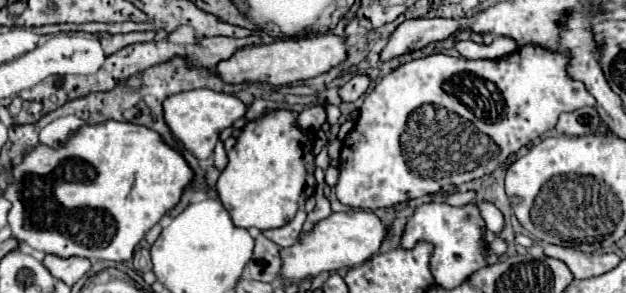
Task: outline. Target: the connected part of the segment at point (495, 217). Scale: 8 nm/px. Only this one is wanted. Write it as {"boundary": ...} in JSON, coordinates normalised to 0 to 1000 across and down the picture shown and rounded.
{"boundary":[[[767,689],[764,710],[767,710],[767,730],[770,730],[773,758],[776,758],[776,778],[786,785],[789,799],[796,799],[802,785],[802,765],[805,765],[802,724],[786,689]]]}

